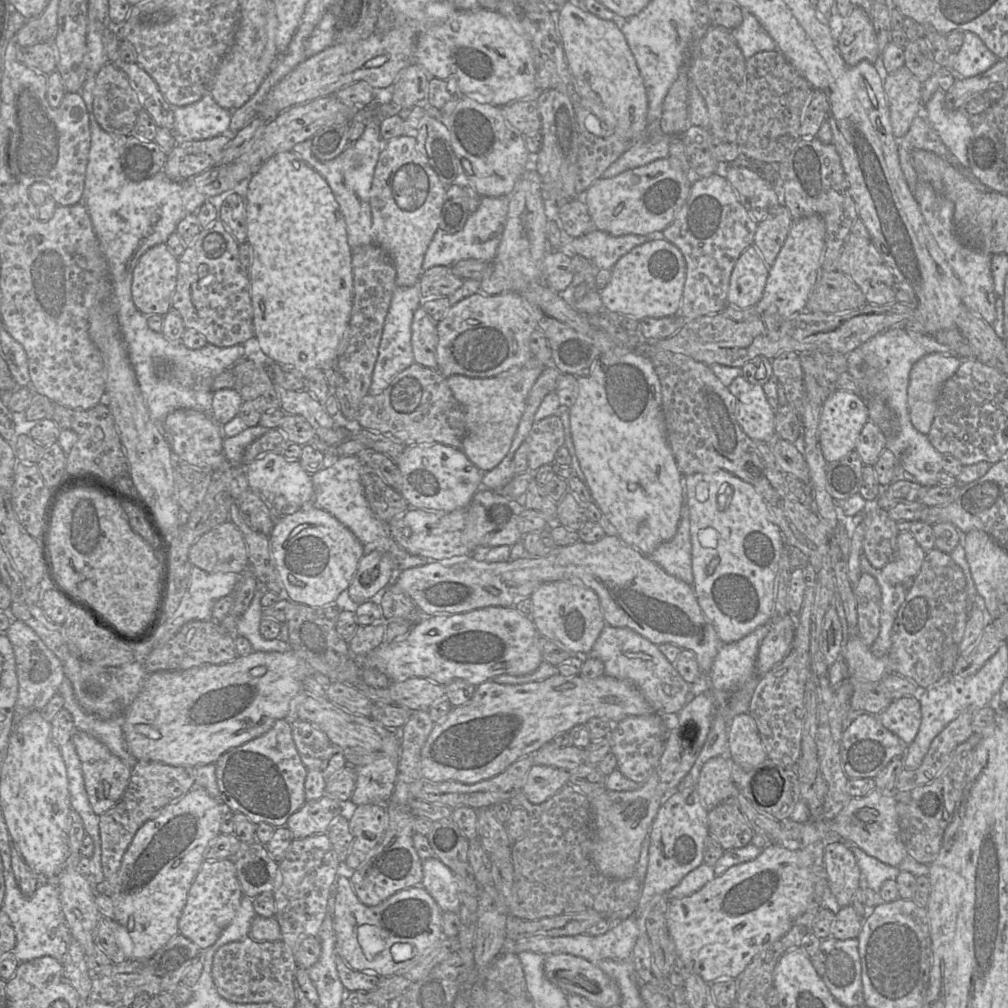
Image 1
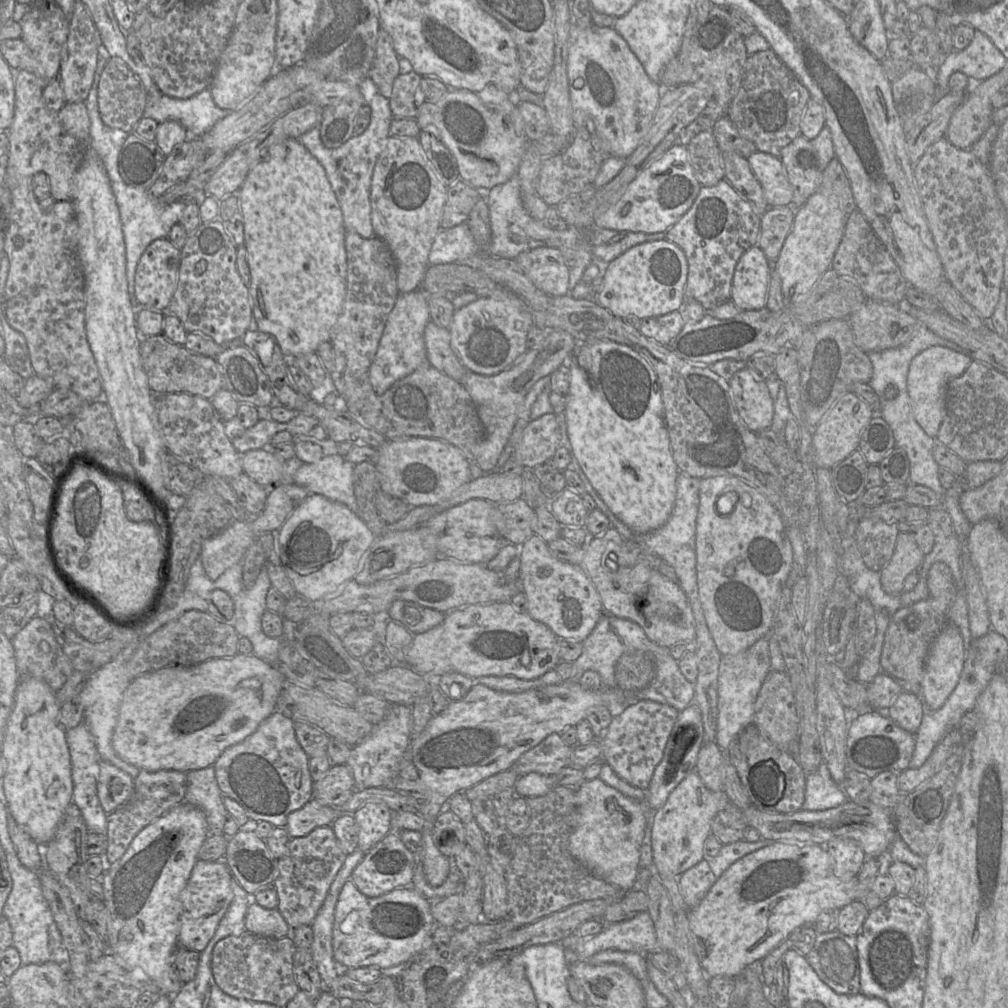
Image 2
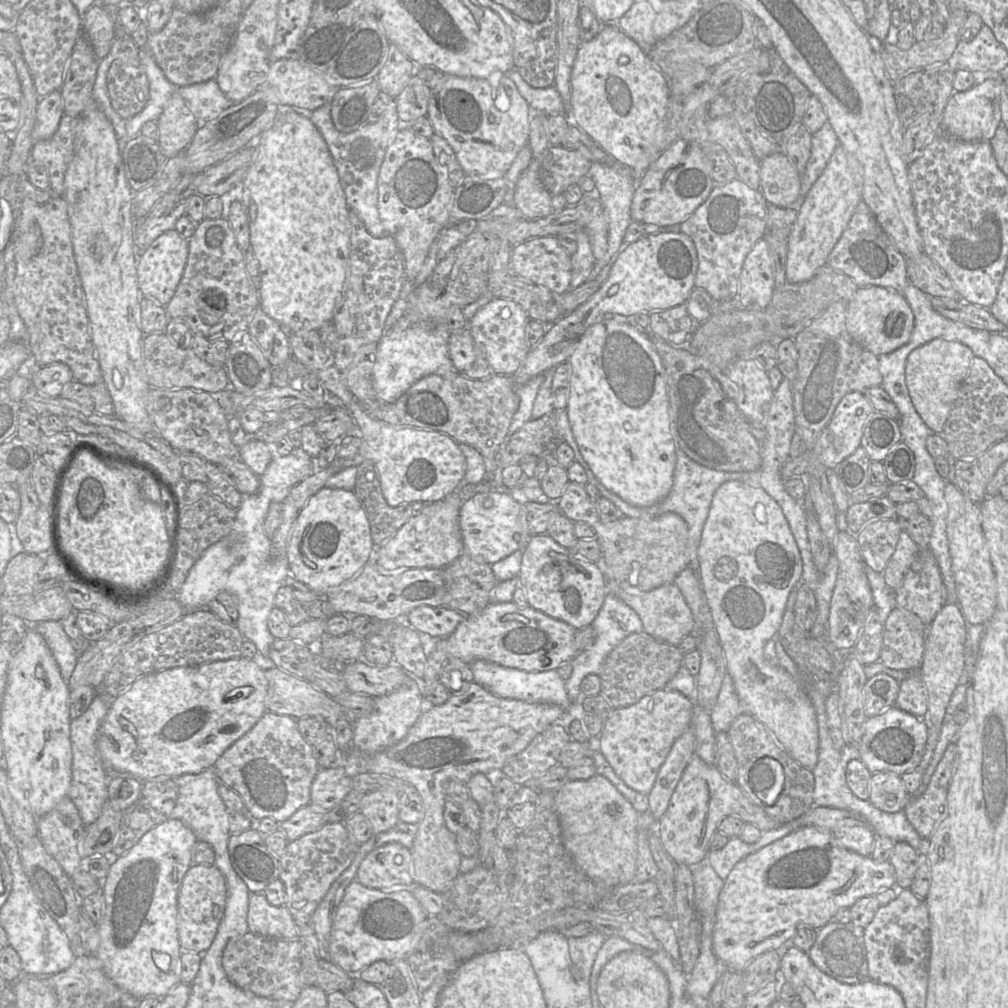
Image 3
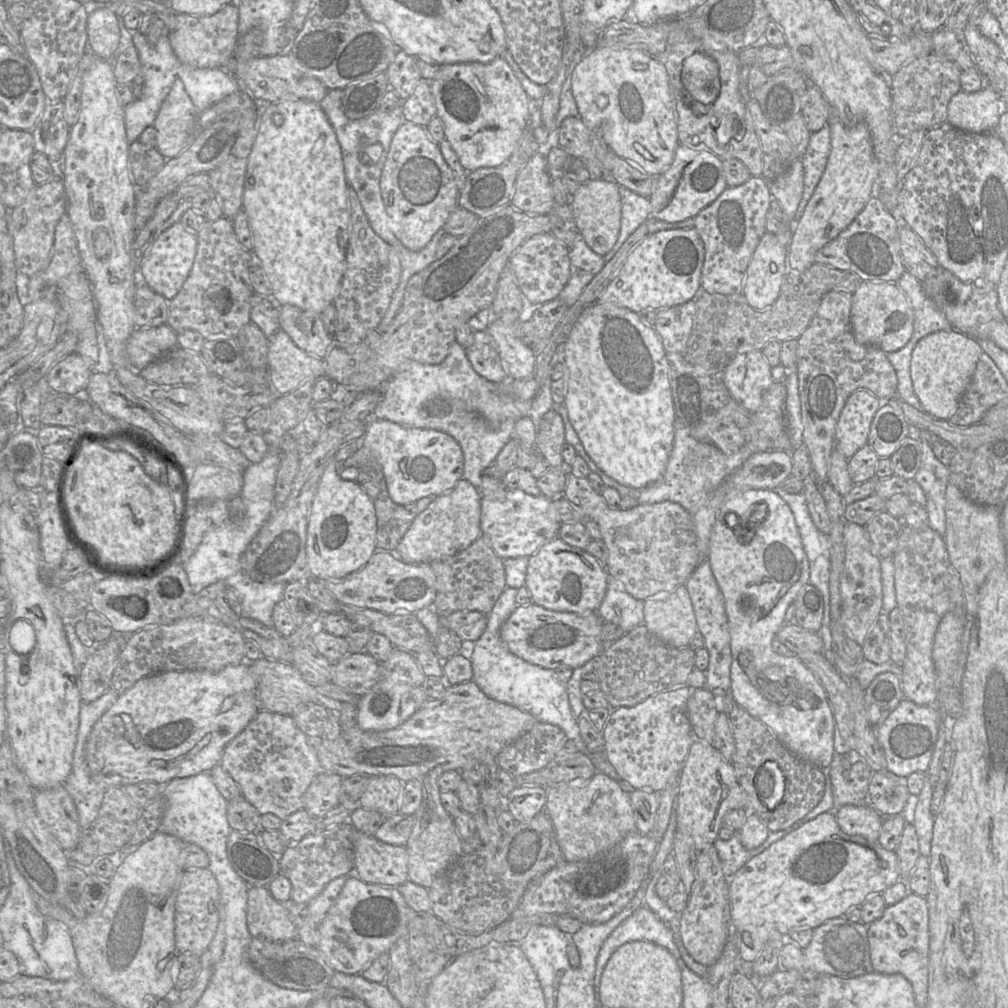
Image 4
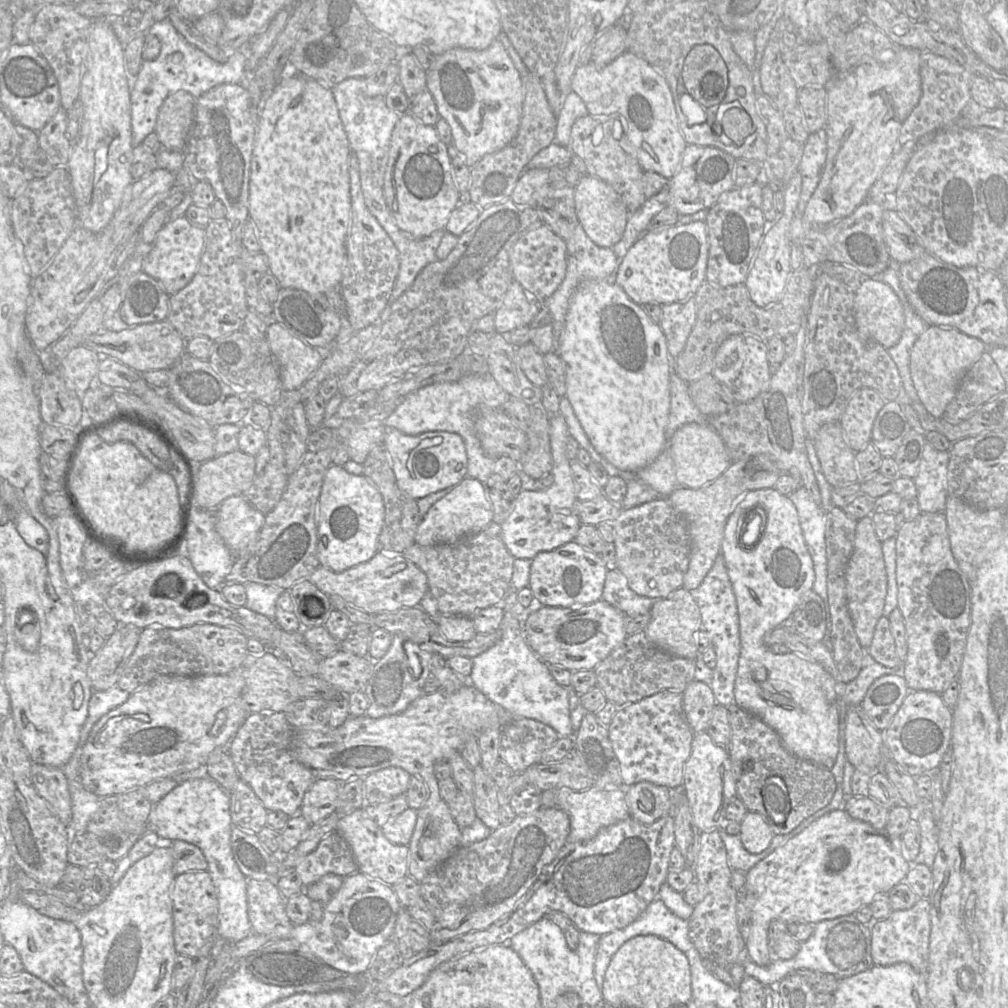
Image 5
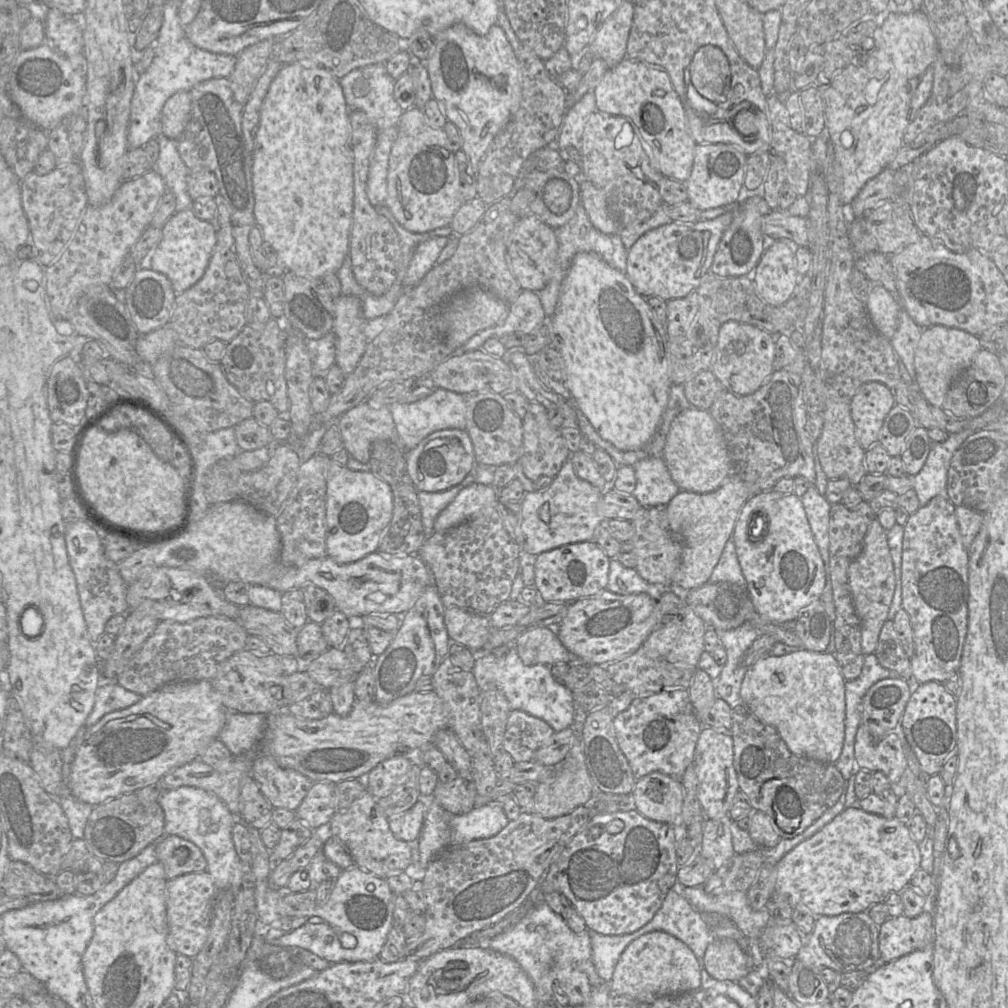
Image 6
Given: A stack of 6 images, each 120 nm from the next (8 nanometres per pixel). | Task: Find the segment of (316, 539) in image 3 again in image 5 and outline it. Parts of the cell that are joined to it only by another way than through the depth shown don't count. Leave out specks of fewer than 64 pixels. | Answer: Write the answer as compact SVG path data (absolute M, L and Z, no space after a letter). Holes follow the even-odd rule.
M332 464L326 472L317 507L317 556L320 566L342 572L370 560L379 550L384 519L385 506L379 489L365 475L354 475L343 466Z

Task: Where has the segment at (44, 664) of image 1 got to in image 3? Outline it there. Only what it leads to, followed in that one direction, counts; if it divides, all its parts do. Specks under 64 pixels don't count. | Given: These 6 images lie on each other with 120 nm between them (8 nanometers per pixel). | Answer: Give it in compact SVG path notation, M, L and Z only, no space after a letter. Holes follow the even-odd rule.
M39 622L33 625L33 628L44 638L59 666L63 680L68 684L79 655L74 649L71 639L65 633L61 622Z

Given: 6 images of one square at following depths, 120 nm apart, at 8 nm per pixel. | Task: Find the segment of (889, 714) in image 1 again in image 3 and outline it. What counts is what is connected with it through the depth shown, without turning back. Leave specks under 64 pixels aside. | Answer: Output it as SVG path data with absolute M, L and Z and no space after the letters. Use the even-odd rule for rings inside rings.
M919 671L910 672L902 682L894 704L899 709L923 718L928 710L928 692Z

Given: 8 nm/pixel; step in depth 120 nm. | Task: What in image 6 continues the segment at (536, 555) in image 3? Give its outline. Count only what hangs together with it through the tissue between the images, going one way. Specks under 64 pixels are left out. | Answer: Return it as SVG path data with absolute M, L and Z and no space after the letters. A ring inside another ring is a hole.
M593 541L567 544L536 556L534 562L535 588L545 602L573 603L606 588L610 558Z

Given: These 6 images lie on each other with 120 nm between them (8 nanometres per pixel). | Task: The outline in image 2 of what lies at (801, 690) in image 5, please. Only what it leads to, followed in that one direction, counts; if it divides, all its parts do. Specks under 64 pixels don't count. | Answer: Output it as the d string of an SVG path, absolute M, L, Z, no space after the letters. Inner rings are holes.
M731 475L701 479L696 520L697 585L708 629L721 655L743 652L771 632L780 592L792 564L793 549L784 521L759 490ZM730 491L738 494L737 503L729 513L720 514L716 509L717 499Z

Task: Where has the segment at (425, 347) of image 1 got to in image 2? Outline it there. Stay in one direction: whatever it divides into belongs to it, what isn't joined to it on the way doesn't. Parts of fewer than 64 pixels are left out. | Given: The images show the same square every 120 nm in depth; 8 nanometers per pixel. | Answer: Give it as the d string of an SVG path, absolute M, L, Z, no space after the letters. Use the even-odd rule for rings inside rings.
M431 320L425 327L424 339L430 365L460 381L468 370L451 348L451 335L448 328L438 326Z

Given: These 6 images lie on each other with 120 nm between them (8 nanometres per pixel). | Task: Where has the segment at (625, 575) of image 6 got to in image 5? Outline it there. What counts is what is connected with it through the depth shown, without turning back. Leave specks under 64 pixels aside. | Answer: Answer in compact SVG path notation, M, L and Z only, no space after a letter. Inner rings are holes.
M618 569L608 570L601 599L623 612L627 617L649 613L656 599L640 596L632 591L627 578Z

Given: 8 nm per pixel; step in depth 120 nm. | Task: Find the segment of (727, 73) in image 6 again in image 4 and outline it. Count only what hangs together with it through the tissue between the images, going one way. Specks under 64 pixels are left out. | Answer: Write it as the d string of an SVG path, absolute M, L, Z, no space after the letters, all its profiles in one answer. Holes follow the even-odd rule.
M695 52L684 60L681 80L691 97L702 104L712 104L719 95L719 66L702 52Z

